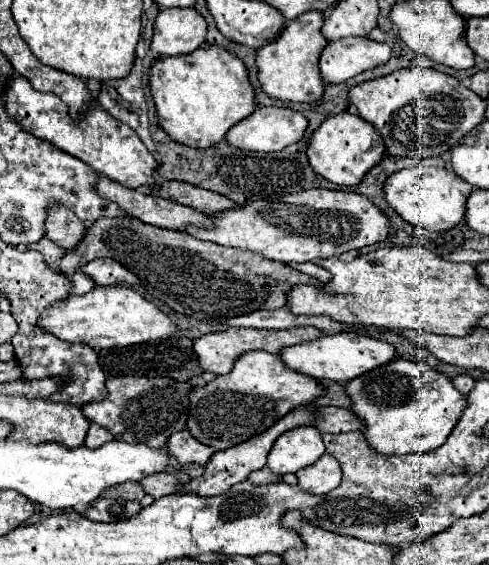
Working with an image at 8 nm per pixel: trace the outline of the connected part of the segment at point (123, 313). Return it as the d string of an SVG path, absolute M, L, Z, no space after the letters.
M94 287L86 295L70 295L70 299L48 307L38 325L70 343L84 343L94 349L128 347L178 335L182 329L152 301L144 299L130 287Z

